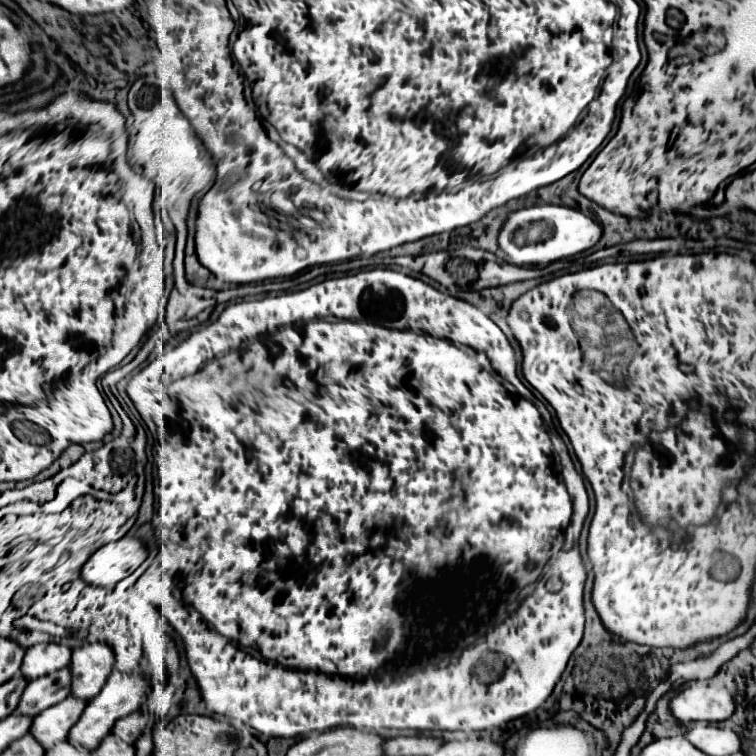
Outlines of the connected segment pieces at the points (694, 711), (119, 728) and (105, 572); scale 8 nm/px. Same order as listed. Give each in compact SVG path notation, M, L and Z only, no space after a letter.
M693 682L669 700L671 714L681 722L703 720L703 708L705 714L715 716L715 722L721 722L733 714L735 704L727 690L705 682Z
M133 712L131 716L117 720L111 732L115 732L115 736L121 736L121 740L125 740L127 744L133 744L141 736L143 728L147 728L149 724L151 724L149 716L143 716L141 712Z
M121 538L101 546L81 568L81 578L87 584L113 588L119 580L135 572L147 558L143 542L137 538Z

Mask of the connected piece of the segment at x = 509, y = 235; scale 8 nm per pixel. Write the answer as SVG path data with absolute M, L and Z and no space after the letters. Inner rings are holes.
M535 204L529 208L509 212L507 220L499 230L497 244L505 252L507 262L515 266L543 268L555 260L589 250L591 246L597 244L599 236L601 236L601 226L593 222L589 216L585 216L583 212L565 206Z

